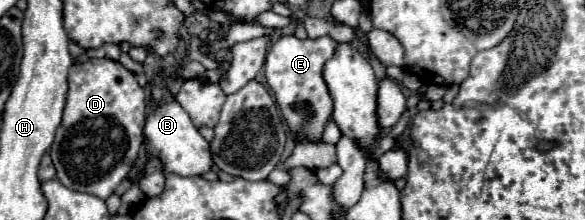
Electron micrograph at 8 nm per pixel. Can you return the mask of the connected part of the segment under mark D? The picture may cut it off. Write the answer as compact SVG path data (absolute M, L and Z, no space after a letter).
M87 60L73 64L69 70L69 96L63 110L63 122L49 148L49 156L57 170L57 180L77 192L95 194L107 200L119 182L129 176L141 144L145 124L145 90L137 84L135 74L115 60Z

